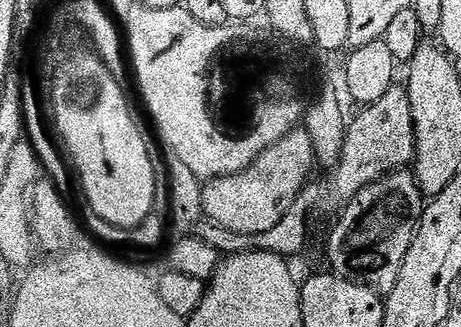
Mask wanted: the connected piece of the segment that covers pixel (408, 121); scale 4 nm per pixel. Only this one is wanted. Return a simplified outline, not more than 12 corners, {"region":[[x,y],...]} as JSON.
{"region":[[394,83],[347,122],[328,181],[305,185],[258,235],[211,223],[222,255],[293,259],[312,224],[416,160],[410,95]]}

